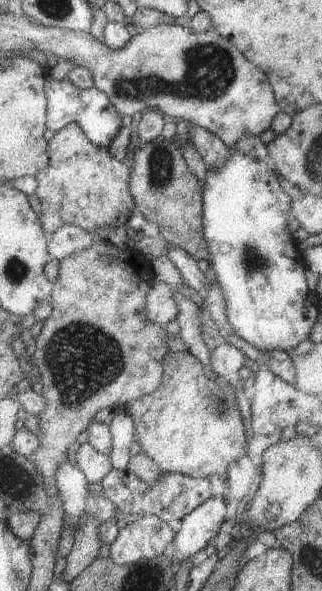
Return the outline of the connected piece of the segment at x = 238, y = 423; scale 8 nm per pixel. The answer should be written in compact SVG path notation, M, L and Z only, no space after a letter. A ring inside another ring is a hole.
M189 351L185 353L168 352L165 356L164 374L161 386L156 391L139 398L131 404L129 412L135 422L135 442L140 445L140 452L158 463L164 473L184 473L195 479L210 479L218 476L226 479L228 467L240 460L246 452L246 428L240 418L240 408L236 404L236 383L230 386L214 384L202 374L200 361Z

